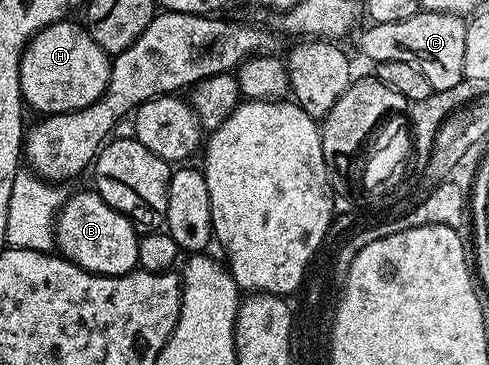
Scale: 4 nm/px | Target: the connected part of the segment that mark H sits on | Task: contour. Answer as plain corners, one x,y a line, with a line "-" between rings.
74,19
57,21
48,27
44,27
26,44
20,59
20,91
22,100
38,112
38,115
51,113
71,113
77,109
88,107
104,95
110,78
111,54
105,53
92,39
92,35
86,30
85,24
74,22

